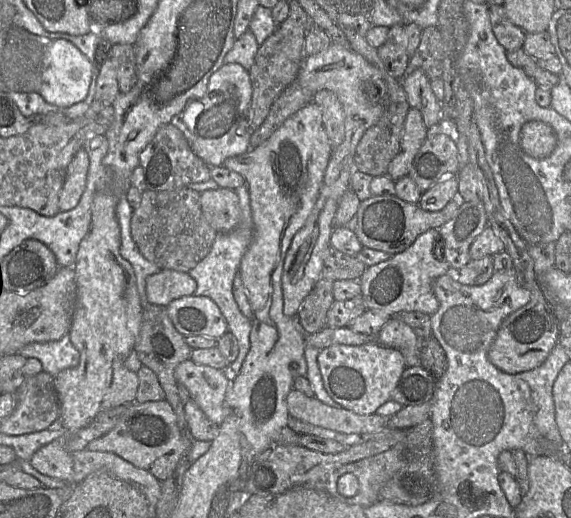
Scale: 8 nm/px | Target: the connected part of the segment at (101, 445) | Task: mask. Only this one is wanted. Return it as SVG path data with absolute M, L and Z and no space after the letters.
M162 400L130 404L116 426L91 441L86 448L114 453L135 467L149 471L163 482L171 477L179 462L188 456L193 441L182 434L173 408L168 401Z

